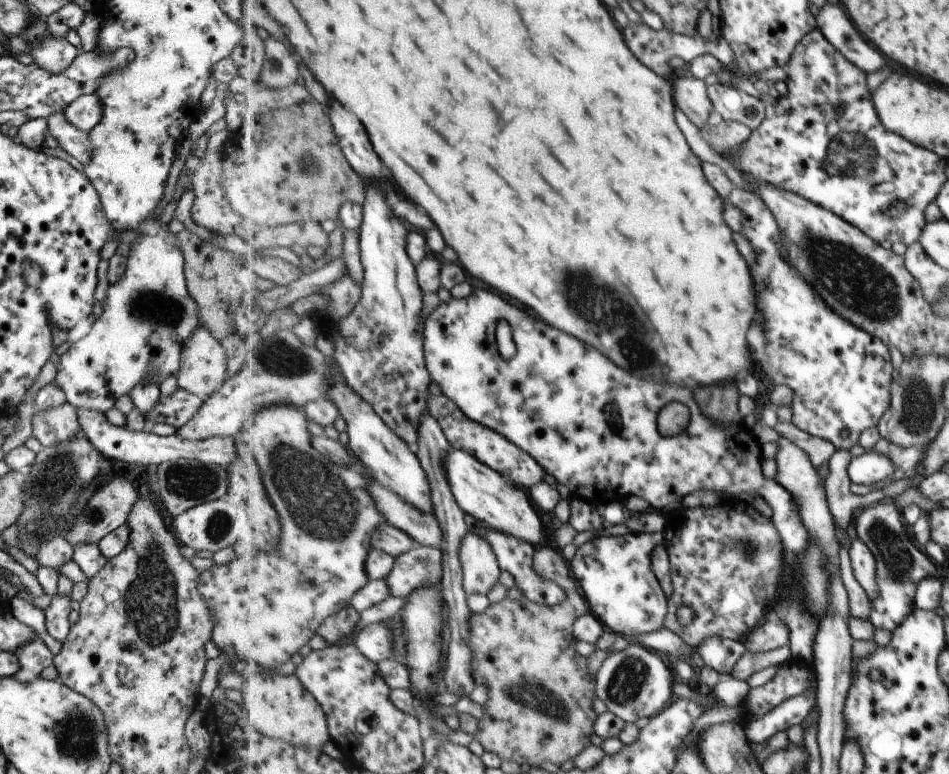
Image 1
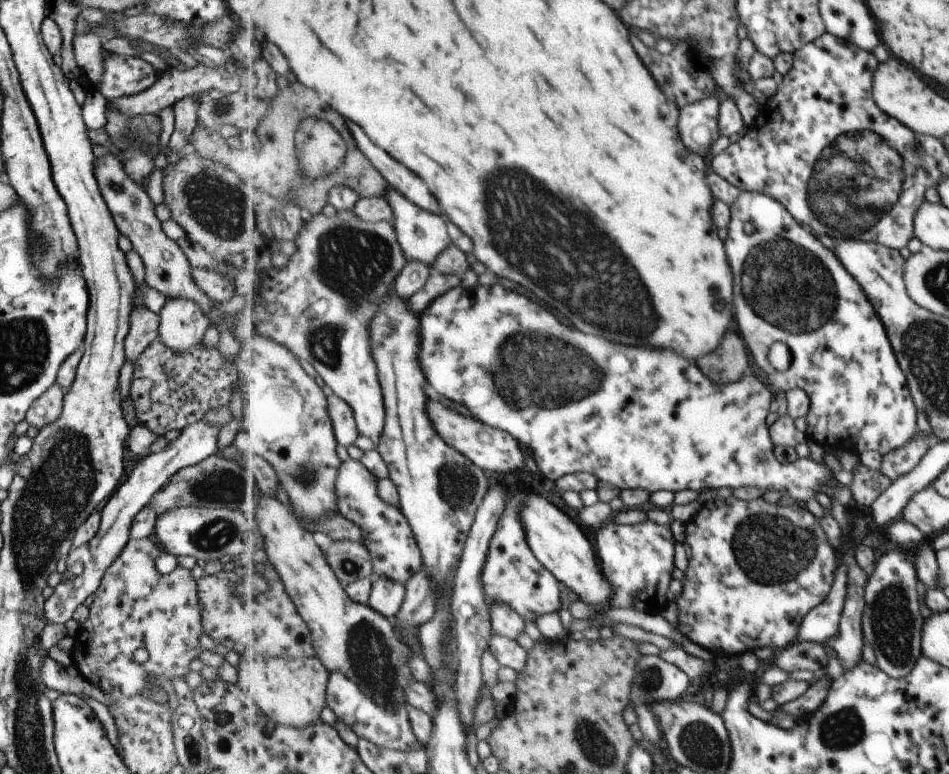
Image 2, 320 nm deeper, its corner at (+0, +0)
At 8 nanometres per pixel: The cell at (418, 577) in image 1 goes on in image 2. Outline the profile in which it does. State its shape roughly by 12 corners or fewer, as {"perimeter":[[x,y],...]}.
{"perimeter":[[373,578],[370,605],[388,619],[403,606],[406,586]]}

